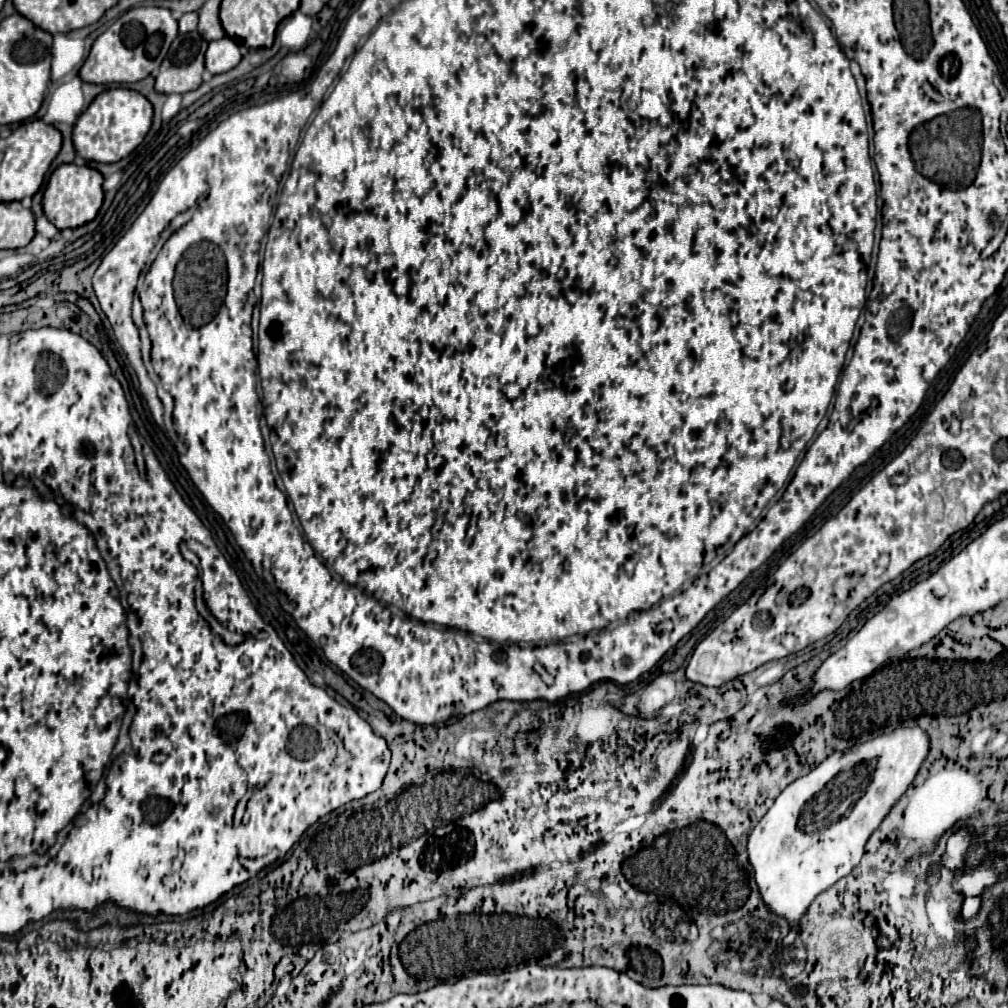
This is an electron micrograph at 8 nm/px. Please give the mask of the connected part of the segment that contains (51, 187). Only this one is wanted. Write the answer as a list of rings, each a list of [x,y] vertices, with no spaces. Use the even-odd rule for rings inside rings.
[[[60,165],[52,175],[50,181],[46,185],[44,191],[44,215],[58,227],[58,229],[66,229],[66,227],[80,227],[88,221],[92,221],[98,213],[98,209],[104,203],[104,191],[102,191],[102,183],[104,177],[100,171],[88,167],[88,165]]]

